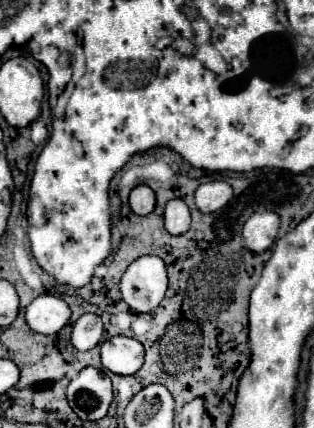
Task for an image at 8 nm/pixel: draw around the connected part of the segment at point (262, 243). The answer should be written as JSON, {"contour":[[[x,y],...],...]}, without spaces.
{"contour":[[[272,211],[254,213],[244,223],[244,229],[242,229],[248,249],[254,253],[266,251],[274,243],[276,235],[278,235],[278,227],[280,227],[280,217],[276,213],[272,213]]]}

